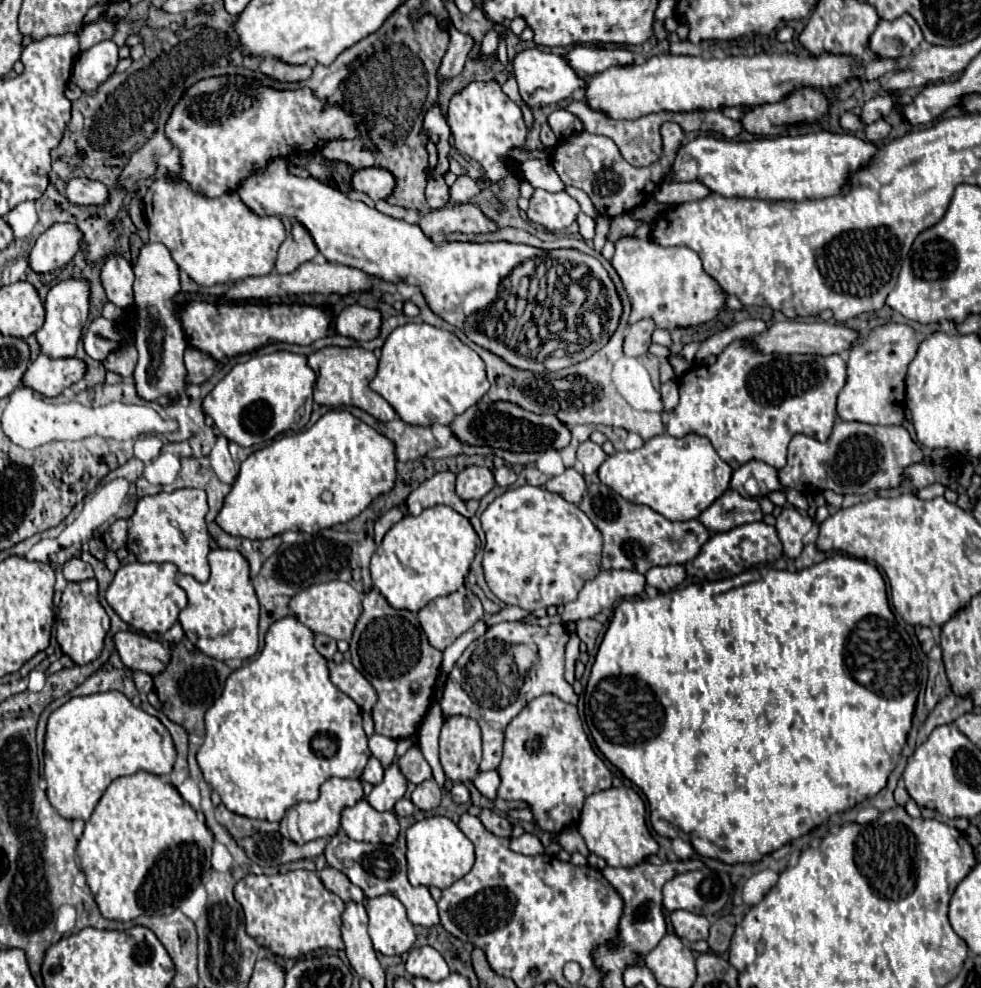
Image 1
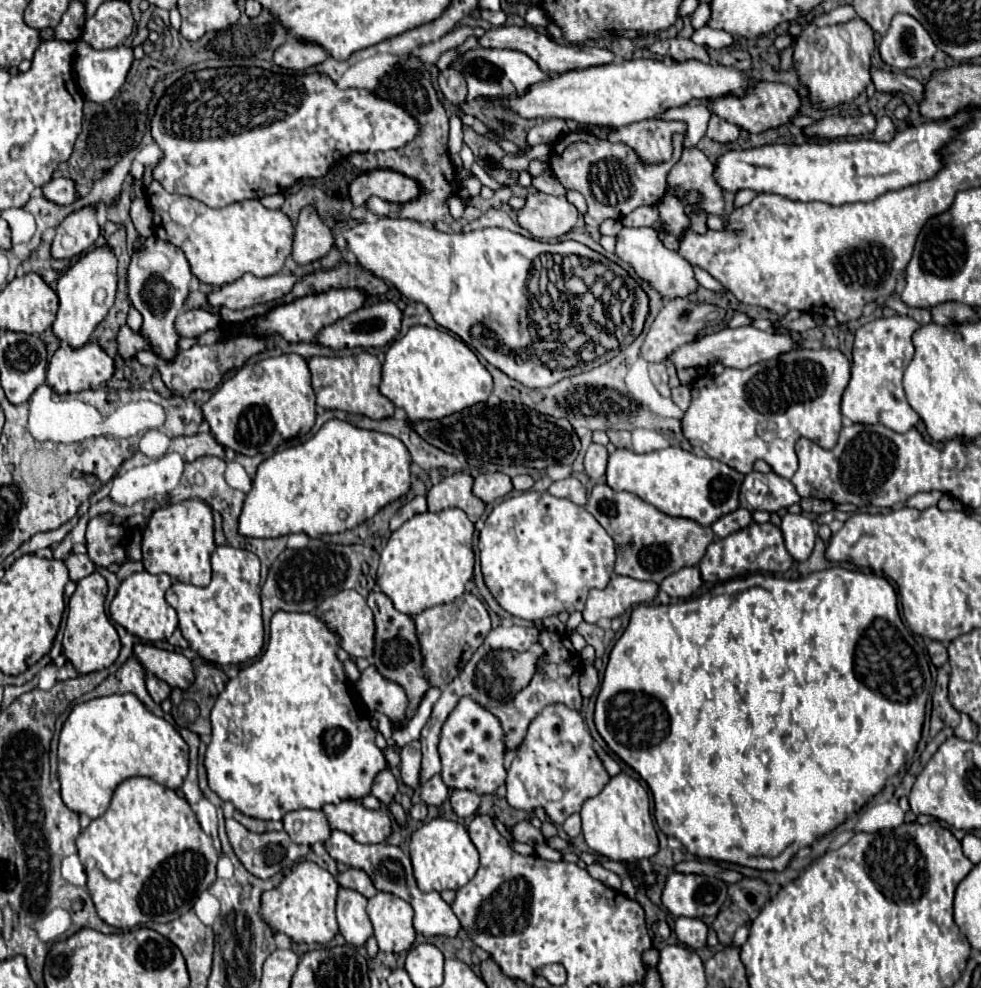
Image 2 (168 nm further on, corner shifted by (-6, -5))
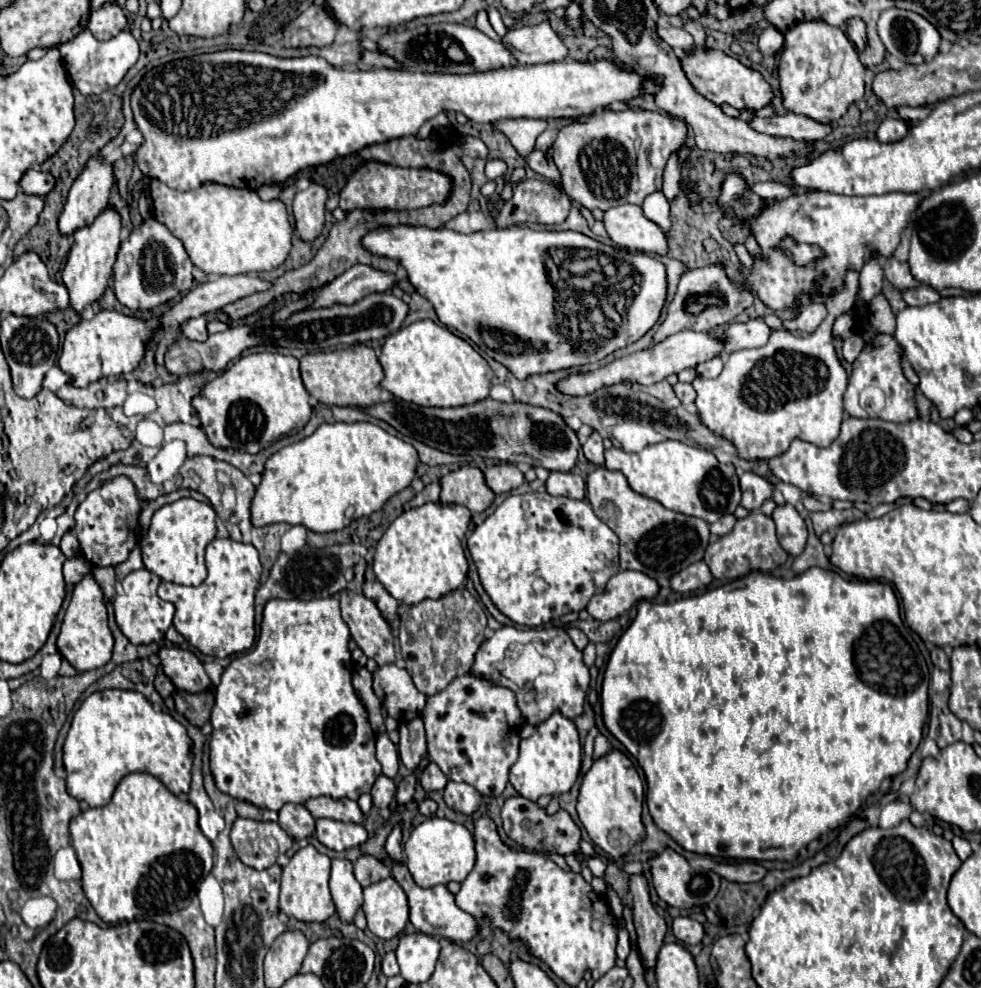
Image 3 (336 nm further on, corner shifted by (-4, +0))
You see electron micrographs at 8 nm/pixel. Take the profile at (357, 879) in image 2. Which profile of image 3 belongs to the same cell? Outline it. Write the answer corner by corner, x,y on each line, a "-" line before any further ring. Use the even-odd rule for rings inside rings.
362,855
354,863
354,873
356,873
356,879
360,881
360,885
368,887
380,879
386,879
390,875
390,865
386,865
384,861
380,861
372,855

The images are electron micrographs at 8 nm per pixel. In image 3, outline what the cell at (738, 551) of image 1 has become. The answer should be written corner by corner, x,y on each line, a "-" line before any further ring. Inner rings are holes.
750,511
748,517
736,521
734,529
728,535
708,545
704,561
716,579
736,579
748,575
750,571
772,571
776,565
782,565
786,557
788,553
780,547
776,539
774,521
760,511

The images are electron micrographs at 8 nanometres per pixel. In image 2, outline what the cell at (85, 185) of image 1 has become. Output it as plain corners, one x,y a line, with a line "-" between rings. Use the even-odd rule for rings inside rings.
54,178
50,184
42,188
44,196
60,206
68,206
78,198
78,188
74,186
74,180
70,178

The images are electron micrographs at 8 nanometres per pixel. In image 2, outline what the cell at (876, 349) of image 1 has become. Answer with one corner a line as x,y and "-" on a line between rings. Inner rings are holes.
908,316
878,318
864,324
854,338
852,350
852,378
842,396
842,414
858,424
882,424
894,432
908,432
920,420
906,402
902,374
914,358
914,344
910,342
920,324

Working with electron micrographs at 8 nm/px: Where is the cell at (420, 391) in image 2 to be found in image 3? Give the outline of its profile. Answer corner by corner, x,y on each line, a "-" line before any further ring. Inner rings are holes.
430,319
416,321
390,335
382,345
380,365
384,369
382,387
420,407
460,407
482,401
488,397
494,377
490,365
468,341

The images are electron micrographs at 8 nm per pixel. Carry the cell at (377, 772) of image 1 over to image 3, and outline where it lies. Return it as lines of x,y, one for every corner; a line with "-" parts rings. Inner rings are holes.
380,775
376,779
376,783
374,783
372,791
370,791
374,805
380,807
380,809
384,809
384,807
390,805
390,801
394,799
394,793
396,793
396,783
392,779
384,777
384,775

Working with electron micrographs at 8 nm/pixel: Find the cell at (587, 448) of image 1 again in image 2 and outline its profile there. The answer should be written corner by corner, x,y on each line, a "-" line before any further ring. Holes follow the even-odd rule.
590,444
584,456
584,466
586,466
586,474
594,480
602,478
606,472
606,462
608,462
608,452
604,446
600,444

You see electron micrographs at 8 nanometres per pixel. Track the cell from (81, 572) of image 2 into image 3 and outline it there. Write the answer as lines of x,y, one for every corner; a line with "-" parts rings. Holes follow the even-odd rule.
66,531
66,533
62,535
62,543
60,543
60,549
62,549
62,553
64,553
66,557
74,557
74,555
78,555
78,553
80,553
80,547
78,547
78,539
76,539
76,535
74,535
72,531

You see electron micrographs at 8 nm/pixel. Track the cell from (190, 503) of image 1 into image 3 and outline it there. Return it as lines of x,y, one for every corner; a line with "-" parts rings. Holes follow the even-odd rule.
178,499
154,513
150,529
140,541
144,565
148,571
156,573
164,581
172,581
178,585
200,585
206,577
204,549
214,537
216,511
212,509
212,505
194,499

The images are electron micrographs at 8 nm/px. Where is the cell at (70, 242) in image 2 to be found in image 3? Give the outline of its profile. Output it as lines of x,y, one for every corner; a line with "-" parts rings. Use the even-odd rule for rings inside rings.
100,155
86,161
82,173
70,187
64,211
60,215
60,233
72,235
78,227
90,225
108,205
108,195
114,185
114,167
104,163

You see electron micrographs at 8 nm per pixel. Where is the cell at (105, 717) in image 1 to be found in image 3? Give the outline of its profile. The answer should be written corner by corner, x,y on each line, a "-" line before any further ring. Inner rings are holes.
104,689
86,697
74,713
64,743
68,793
86,801
90,807
106,805
120,779
136,771
154,775
174,795
188,793
192,763
192,739
188,737
186,727
168,713
154,711
152,703
136,691

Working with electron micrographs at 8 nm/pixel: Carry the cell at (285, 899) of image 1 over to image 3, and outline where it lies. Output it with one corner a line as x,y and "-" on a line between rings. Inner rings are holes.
306,845
298,849
282,871
280,909
286,915
296,917
300,921
320,921
320,923
326,921
336,911
328,889
328,879
330,879
330,857
322,855
314,845

